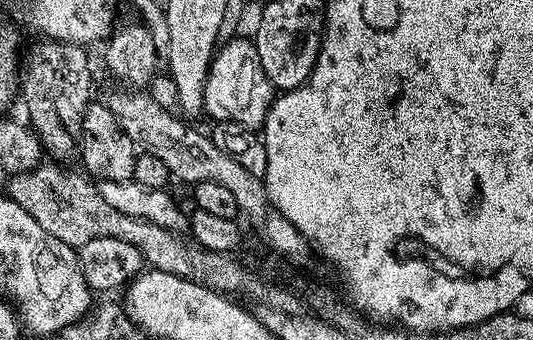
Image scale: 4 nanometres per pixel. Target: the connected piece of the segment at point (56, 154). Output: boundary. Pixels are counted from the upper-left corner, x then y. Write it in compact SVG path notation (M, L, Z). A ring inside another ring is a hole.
M46 39L45 41L38 41L38 44L36 44L35 47L27 53L27 55L26 52L24 55L24 70L20 75L20 99L23 99L23 101L26 102L26 111L30 114L30 119L28 118L29 126L33 127L34 131L37 133L38 139L43 145L45 154L54 161L66 161L62 159L70 159L73 155L75 158L80 151L80 140L82 137L82 115L86 111L86 106L91 103L93 95L90 94L94 91L94 83L90 80L90 59L86 56L86 51L87 48L85 46L77 43L59 43L56 39Z

